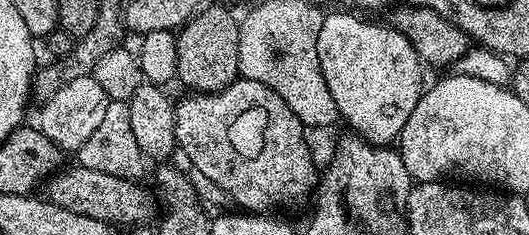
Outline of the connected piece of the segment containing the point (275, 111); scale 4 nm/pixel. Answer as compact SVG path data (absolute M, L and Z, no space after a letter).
M244 77L235 78L230 86L225 86L220 92L215 94L199 94L190 92L185 95L187 98L177 99L174 107L174 141L179 151L186 153L186 158L211 182L214 186L222 186L222 190L235 202L235 207L241 208L246 212L266 212L271 208L273 202L287 202L288 205L294 206L297 202L302 202L306 197L315 193L316 187L320 181L319 167L314 167L314 158L310 155L310 146L306 143L306 138L302 135L304 125L292 112L292 108L285 103L272 88L266 87L257 80L246 79Z

